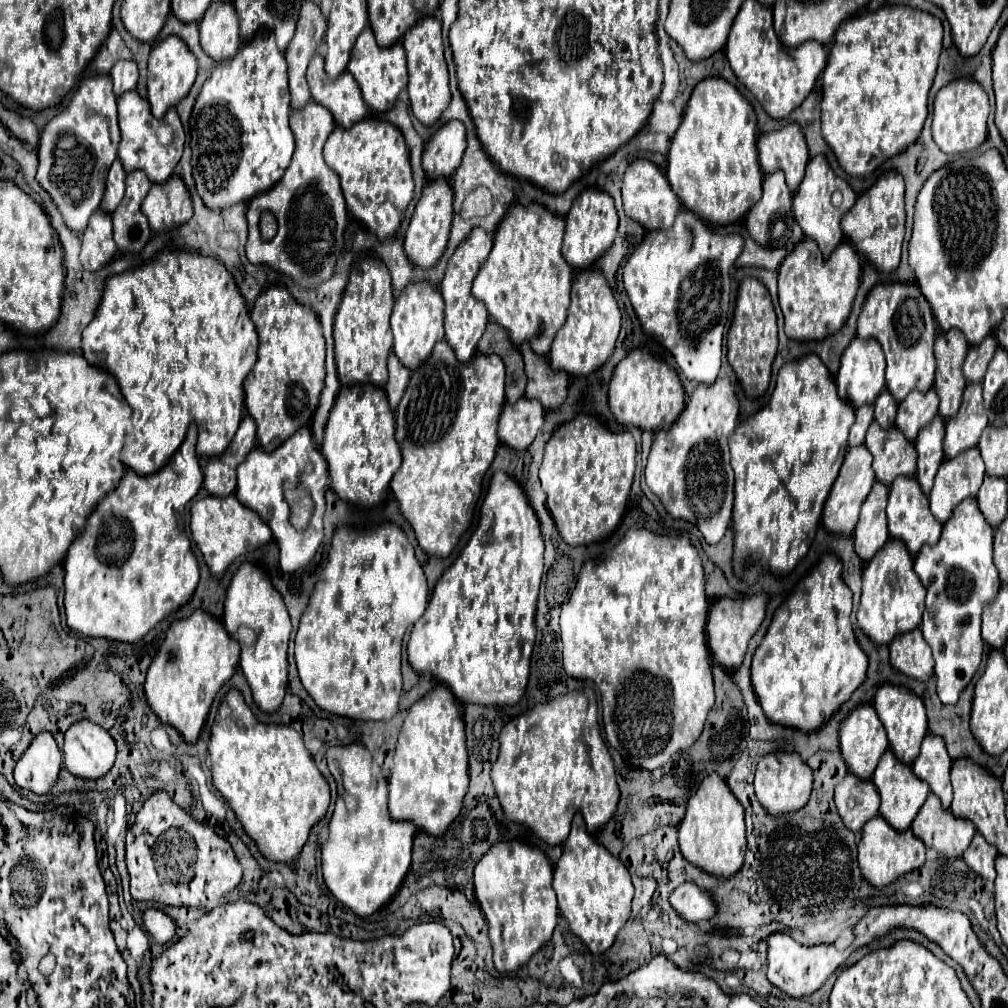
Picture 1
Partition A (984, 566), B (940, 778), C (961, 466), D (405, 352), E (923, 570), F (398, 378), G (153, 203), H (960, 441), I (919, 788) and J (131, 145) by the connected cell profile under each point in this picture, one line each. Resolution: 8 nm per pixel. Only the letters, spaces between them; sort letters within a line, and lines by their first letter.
A E
B
C
D
F
G
H
I
J

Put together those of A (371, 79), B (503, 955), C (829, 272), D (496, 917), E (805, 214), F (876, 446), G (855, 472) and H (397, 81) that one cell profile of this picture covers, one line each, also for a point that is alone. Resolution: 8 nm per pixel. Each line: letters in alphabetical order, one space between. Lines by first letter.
A H
B D
C
E
F
G

